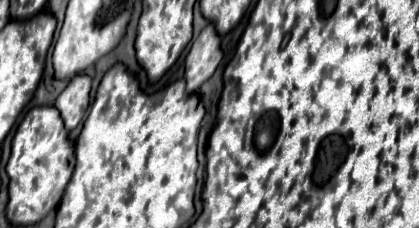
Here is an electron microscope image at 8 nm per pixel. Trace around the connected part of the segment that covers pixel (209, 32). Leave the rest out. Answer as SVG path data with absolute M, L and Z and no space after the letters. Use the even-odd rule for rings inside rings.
M210 22L200 36L192 42L186 60L184 60L184 68L186 68L186 92L194 94L198 92L200 84L206 82L214 70L218 68L222 60L222 48L220 48L220 36L216 34L214 24Z

